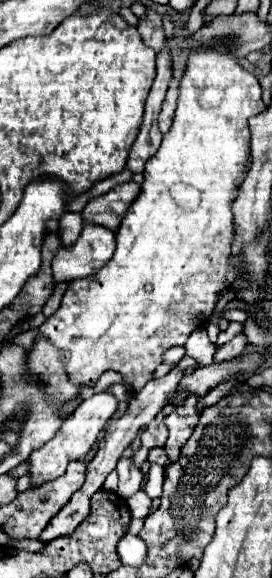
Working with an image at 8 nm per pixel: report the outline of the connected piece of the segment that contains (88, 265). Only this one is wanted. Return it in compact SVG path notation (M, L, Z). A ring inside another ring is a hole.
M83 226L81 236L71 248L61 246L53 258L55 282L93 276L115 252L115 232L101 226Z

